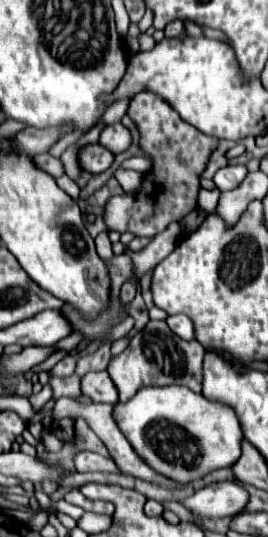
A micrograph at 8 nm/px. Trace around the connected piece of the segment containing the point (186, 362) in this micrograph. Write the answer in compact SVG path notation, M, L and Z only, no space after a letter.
M149 321L143 331L139 331L127 349L113 357L109 363L109 375L119 389L119 401L129 401L145 385L185 385L191 391L201 391L201 363L203 363L203 345L199 341L183 341L175 335L165 321Z

